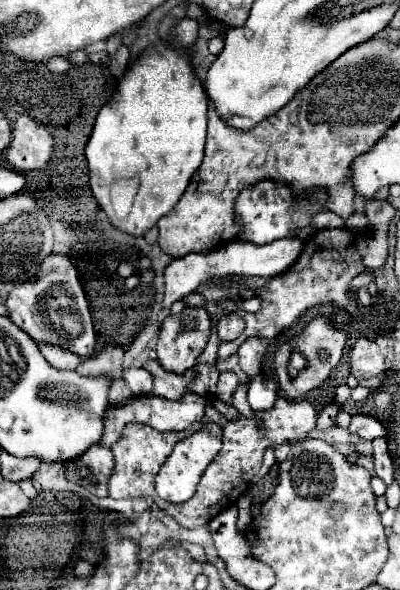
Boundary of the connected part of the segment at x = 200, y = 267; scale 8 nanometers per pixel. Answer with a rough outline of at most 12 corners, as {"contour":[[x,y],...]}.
{"contour":[[230,242],[186,254],[164,268],[162,304],[214,274],[274,276],[298,260],[304,242]]}

